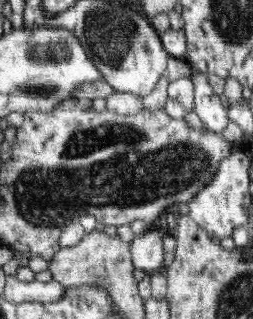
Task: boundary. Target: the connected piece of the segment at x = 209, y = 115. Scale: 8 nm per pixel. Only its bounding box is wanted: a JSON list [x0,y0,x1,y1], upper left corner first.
[191,72,229,134]

